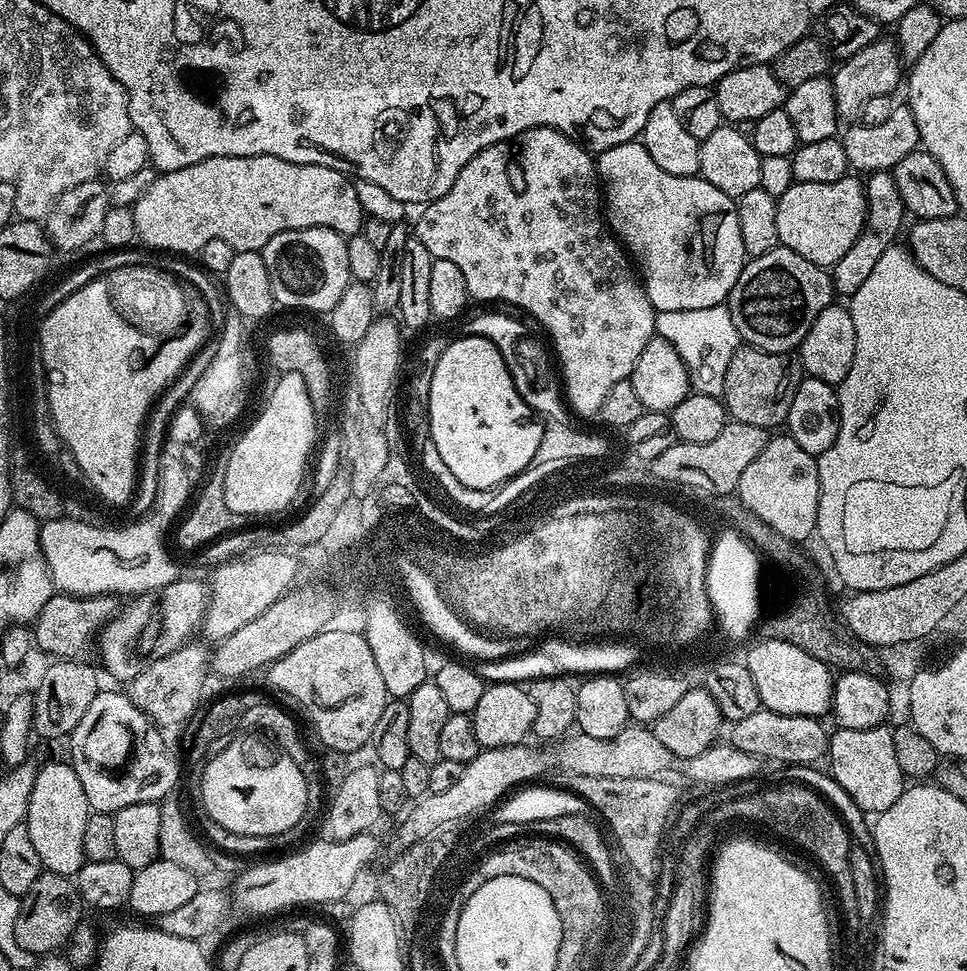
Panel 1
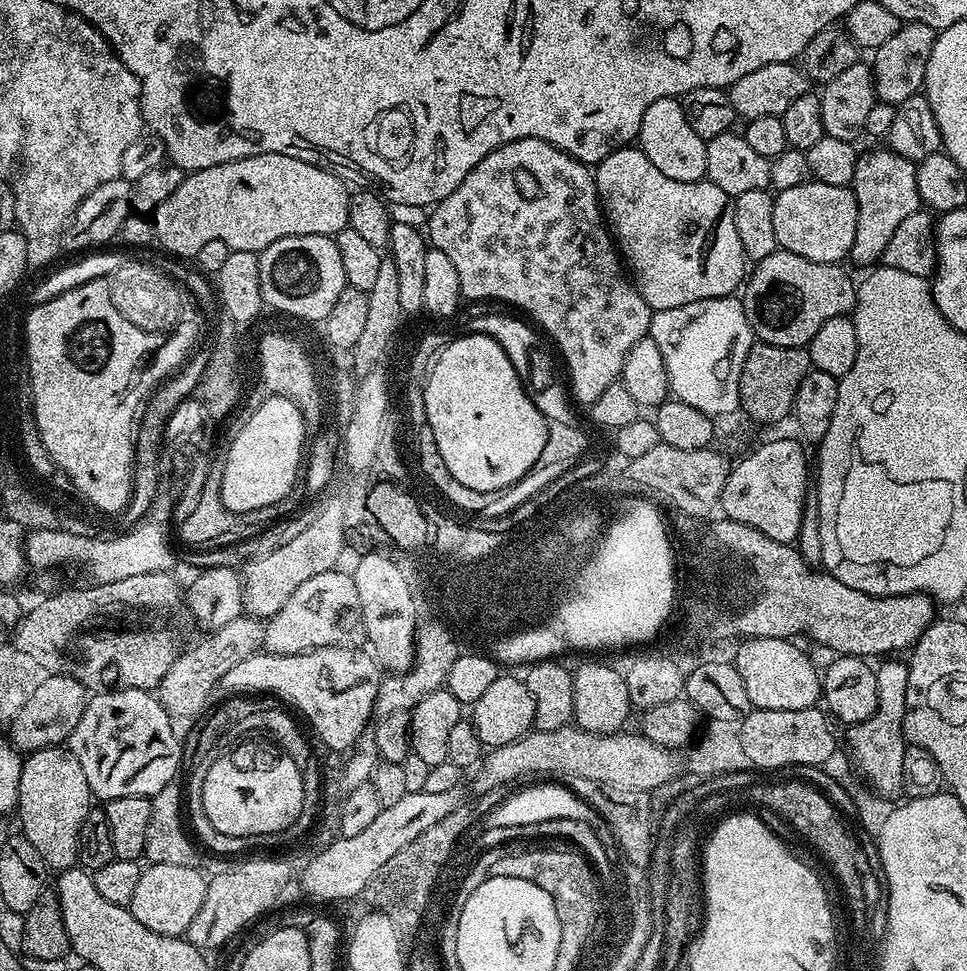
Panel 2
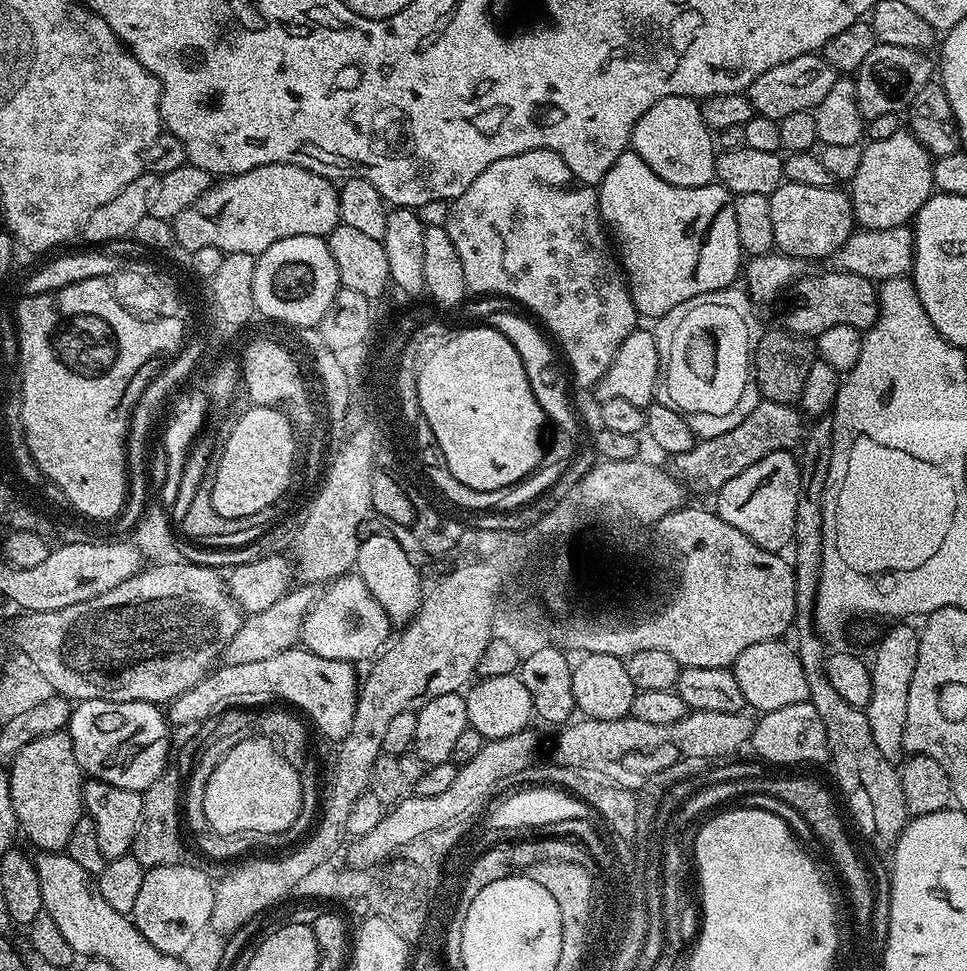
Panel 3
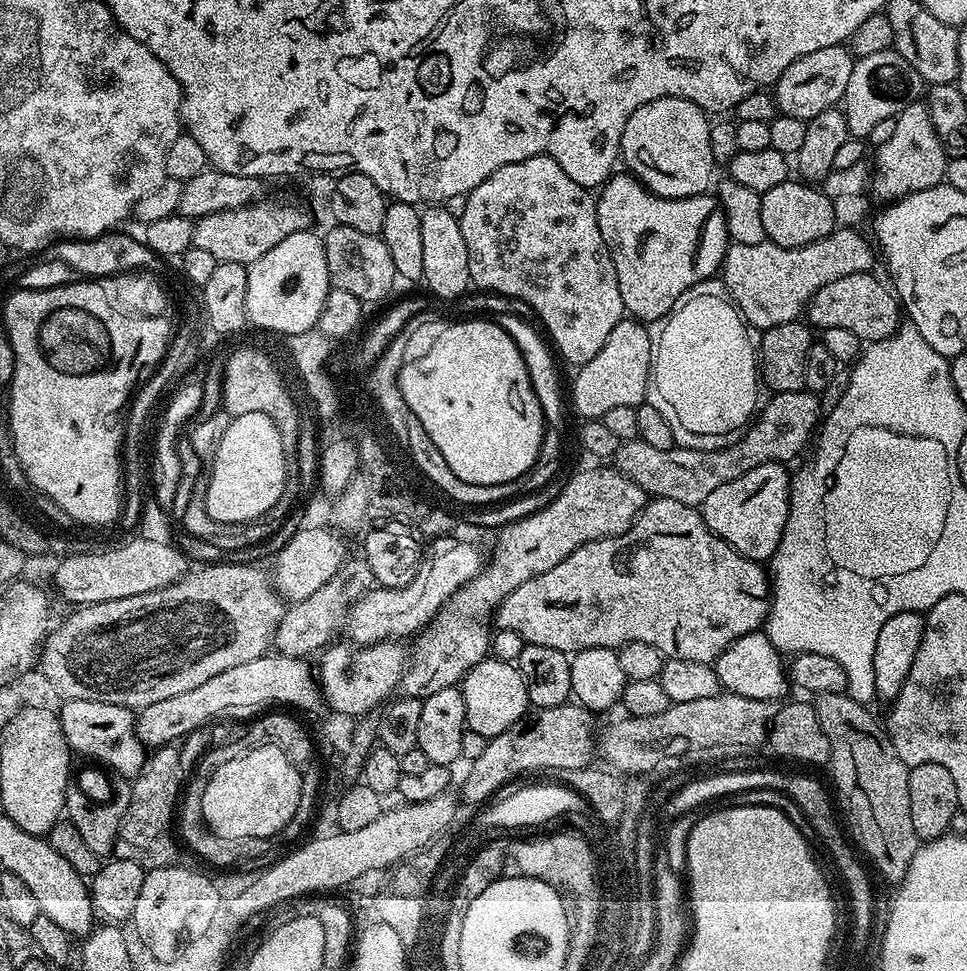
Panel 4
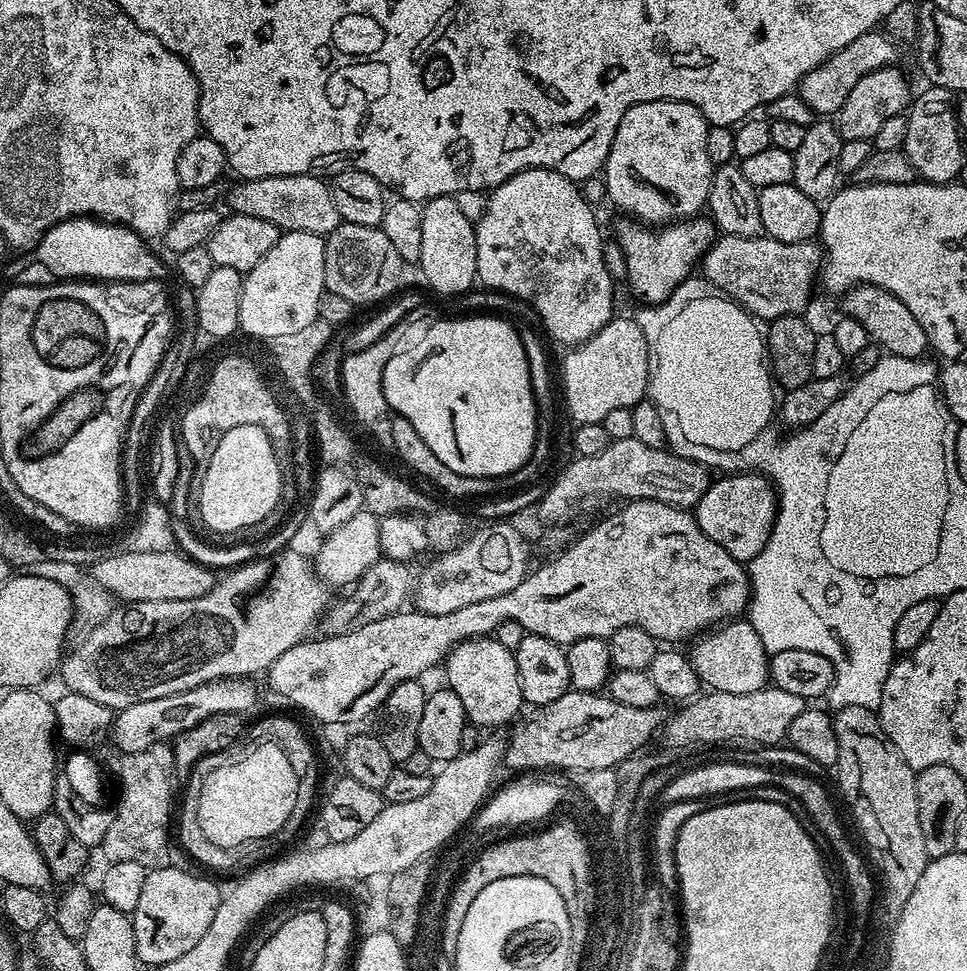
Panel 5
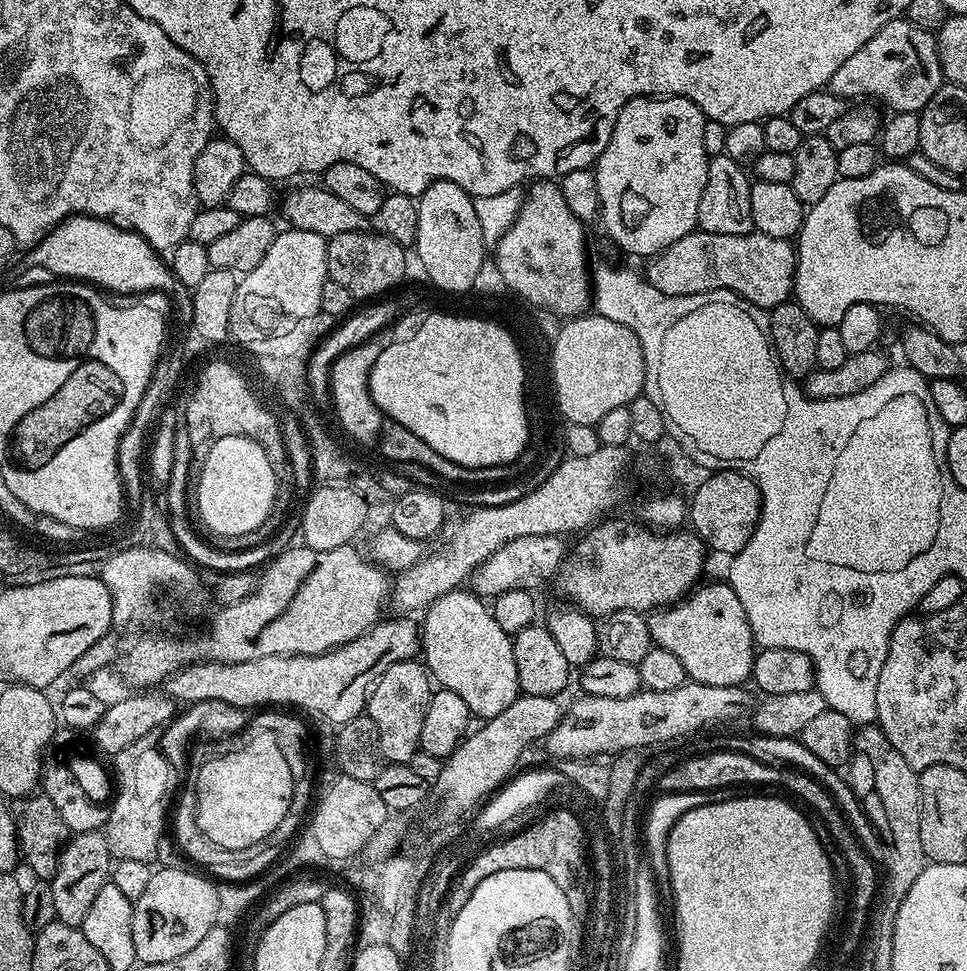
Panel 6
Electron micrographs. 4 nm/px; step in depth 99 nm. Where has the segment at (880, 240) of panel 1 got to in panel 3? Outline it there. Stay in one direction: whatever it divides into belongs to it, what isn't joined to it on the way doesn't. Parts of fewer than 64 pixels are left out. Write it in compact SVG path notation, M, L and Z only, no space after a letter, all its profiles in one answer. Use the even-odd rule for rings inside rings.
M908 130L890 134L890 138L868 140L862 147L862 159L858 162L858 170L854 170L850 181L853 221L861 229L890 230L905 227L915 217L916 211L934 194L933 159L933 156L918 142L918 138L914 138Z

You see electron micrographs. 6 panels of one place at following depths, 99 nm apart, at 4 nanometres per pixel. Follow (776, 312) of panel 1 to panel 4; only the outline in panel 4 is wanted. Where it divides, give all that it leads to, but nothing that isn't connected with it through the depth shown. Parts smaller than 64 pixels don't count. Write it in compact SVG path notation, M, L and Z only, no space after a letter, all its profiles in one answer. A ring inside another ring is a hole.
M872 272L846 274L846 278L838 278L814 294L806 309L807 323L820 330L842 326L842 330L858 334L861 342L890 338L902 326L902 305L895 291L885 284Z

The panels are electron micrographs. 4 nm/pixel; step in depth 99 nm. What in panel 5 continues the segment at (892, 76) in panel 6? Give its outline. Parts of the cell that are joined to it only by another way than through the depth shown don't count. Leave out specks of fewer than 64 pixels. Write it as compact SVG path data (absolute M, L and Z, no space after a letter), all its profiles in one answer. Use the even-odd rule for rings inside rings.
M873 30L862 34L854 42L850 42L850 46L838 50L829 60L814 66L814 70L810 70L801 78L798 94L802 102L806 102L806 106L810 106L810 110L817 117L835 117L846 102L846 97L850 95L850 90L854 90L854 82L858 82L858 78L864 78L874 70L897 63L896 48L897 41L890 39L883 31Z

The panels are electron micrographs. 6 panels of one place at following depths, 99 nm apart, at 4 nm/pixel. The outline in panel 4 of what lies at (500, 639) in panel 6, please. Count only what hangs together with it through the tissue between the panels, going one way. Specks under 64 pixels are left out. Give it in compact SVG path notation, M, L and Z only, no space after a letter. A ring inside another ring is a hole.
M486 658L478 662L478 666L474 666L464 675L462 691L466 706L467 731L489 738L502 734L502 730L510 730L510 726L521 720L530 708L526 682L519 668L501 660Z

